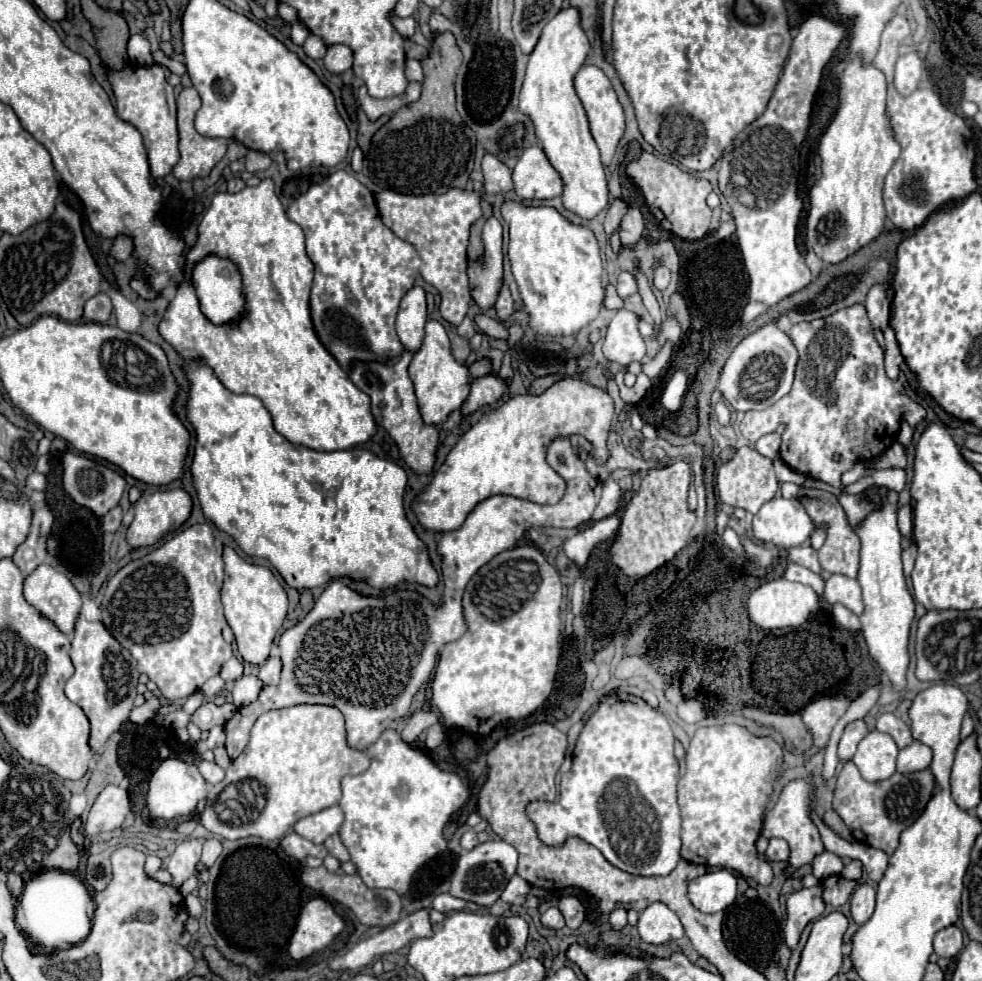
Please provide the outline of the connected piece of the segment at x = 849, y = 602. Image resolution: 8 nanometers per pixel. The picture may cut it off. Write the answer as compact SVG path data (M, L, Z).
M831 575L825 581L825 593L823 597L835 605L845 605L851 613L861 615L863 613L863 601L861 601L861 587L855 579L847 579L845 575Z

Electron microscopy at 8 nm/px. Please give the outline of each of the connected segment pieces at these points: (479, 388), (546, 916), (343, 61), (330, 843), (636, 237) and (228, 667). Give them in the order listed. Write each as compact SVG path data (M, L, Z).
M487 375L487 377L475 379L469 391L469 397L461 407L461 413L469 417L479 409L497 403L507 391L509 391L509 383L499 375Z
M559 907L547 909L547 911L541 915L541 923L543 923L545 927L551 927L551 929L561 929L561 927L565 927L565 919L563 919L563 913L559 911Z
M337 43L327 49L327 55L323 61L331 73L343 73L353 65L353 51L347 45Z
M331 835L323 845L325 845L325 849L329 851L329 855L333 855L335 859L339 859L341 863L349 861L349 853L347 853L347 849L343 847L343 843L341 843L339 835Z
M631 207L621 221L621 245L633 249L642 239L644 229L645 223L641 211Z
M231 657L229 661L223 663L223 667L221 667L221 677L223 677L225 681L235 681L235 679L239 679L241 675L243 675L243 663L241 663L237 657Z

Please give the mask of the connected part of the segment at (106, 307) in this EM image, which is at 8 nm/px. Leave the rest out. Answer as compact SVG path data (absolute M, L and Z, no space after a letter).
M97 293L85 303L85 319L97 321L97 323L107 323L111 315L111 299L105 293Z

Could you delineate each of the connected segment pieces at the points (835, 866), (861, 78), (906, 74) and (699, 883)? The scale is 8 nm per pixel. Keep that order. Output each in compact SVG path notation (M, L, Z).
M825 853L825 855L817 855L813 859L813 875L817 879L823 879L827 875L833 875L833 873L839 873L843 869L843 861L841 857L833 855L833 853Z
M855 55L841 75L839 109L819 139L819 157L823 177L809 191L809 215L807 215L807 243L825 263L839 263L845 257L859 251L863 245L877 239L887 219L881 191L885 175L901 153L901 145L895 139L891 119L887 115L887 81L885 73L873 63L865 63L861 55Z
M911 51L907 55L901 55L897 59L895 87L901 95L909 95L911 91L915 91L919 81L921 81L921 75L923 75L923 61L915 51Z
M727 869L709 871L689 883L689 899L703 913L717 913L737 897L737 879Z

